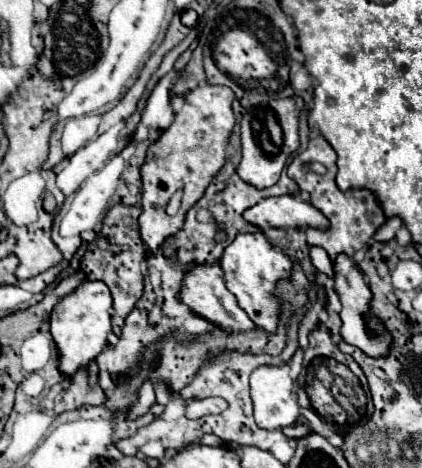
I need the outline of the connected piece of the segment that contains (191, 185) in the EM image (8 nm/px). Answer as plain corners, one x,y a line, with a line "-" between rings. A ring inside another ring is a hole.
209,83
199,85
197,89
187,93
185,105
175,115
175,121
171,123
171,127
155,143
149,145
147,157
141,169
143,213
139,215
139,235
143,245
151,253
157,253
163,241
175,235
183,227
187,211
203,197
211,179
225,165
225,151
235,125
235,115
231,109
233,99
235,99
235,93
229,87
219,87
-
181,187
185,189
181,207
177,215
169,217
165,213
165,207
171,195

